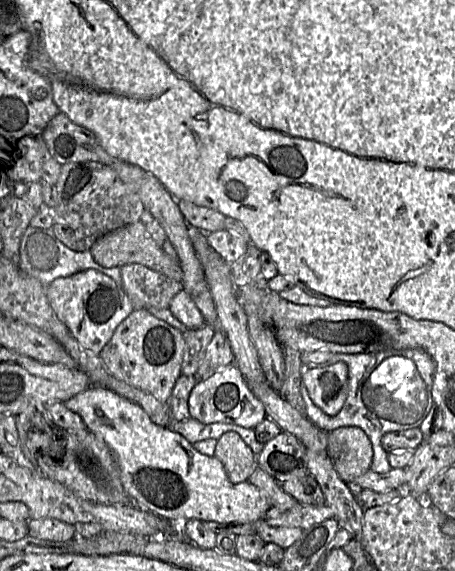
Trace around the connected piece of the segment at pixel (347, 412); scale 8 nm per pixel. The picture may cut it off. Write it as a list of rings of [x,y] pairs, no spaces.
[[[409,347],[380,353],[334,353],[330,359],[314,367],[326,367],[340,361],[347,364],[349,375],[348,394],[342,409],[334,416],[326,414],[314,403],[302,382],[300,390],[307,418],[326,432],[340,427],[361,428],[367,434],[373,448],[373,459],[369,470],[375,473],[387,473],[391,466],[381,439],[389,432],[420,428],[434,404],[432,384],[435,361],[425,351]]]

